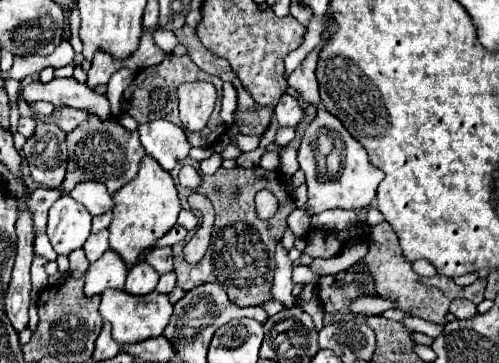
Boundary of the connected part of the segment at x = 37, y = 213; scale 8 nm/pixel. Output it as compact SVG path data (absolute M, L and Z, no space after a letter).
M38 187L34 191L30 191L28 195L28 209L34 217L34 233L44 233L46 231L46 215L48 209L52 207L52 203L60 197L62 193L58 189L46 189L46 187Z

